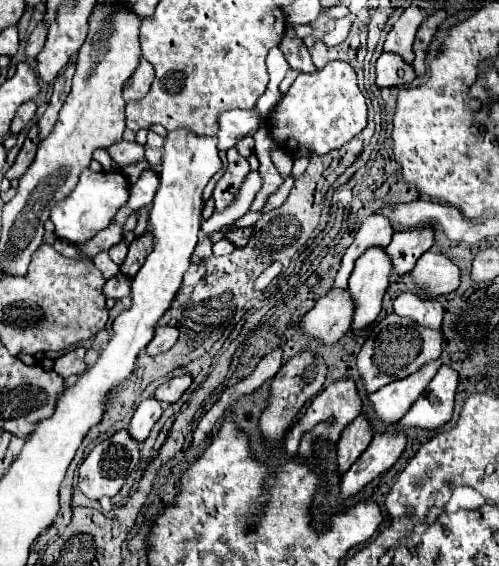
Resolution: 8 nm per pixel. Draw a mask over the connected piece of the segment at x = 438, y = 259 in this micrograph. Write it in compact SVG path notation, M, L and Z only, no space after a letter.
M427 251L425 255L421 255L421 259L417 261L415 269L411 271L411 281L413 281L413 285L423 289L425 297L447 295L447 293L451 293L451 291L455 291L459 287L459 267L455 263L451 263L439 251Z

